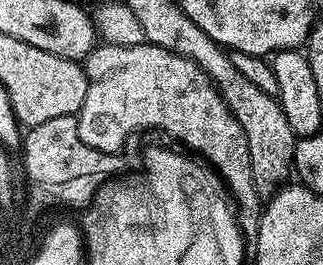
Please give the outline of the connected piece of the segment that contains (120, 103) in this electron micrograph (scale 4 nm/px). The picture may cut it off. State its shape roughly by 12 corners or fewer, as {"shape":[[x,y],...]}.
{"shape":[[147,42],[88,53],[83,142],[159,128],[221,176],[243,233],[263,205],[246,135],[197,62]]}

